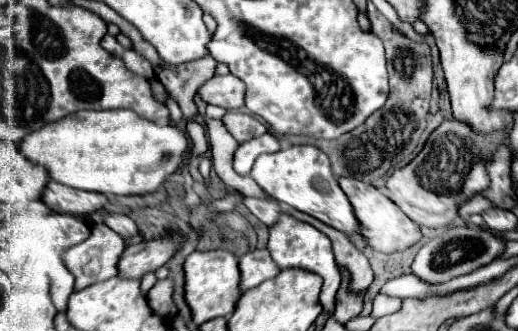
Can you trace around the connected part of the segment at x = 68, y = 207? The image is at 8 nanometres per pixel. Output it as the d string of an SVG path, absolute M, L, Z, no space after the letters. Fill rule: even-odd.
M49 179L49 183L45 185L41 201L49 209L53 209L55 213L67 213L67 215L75 215L75 213L87 213L89 215L89 213L109 205L107 197L101 193L79 191L79 189L61 185L53 179Z

